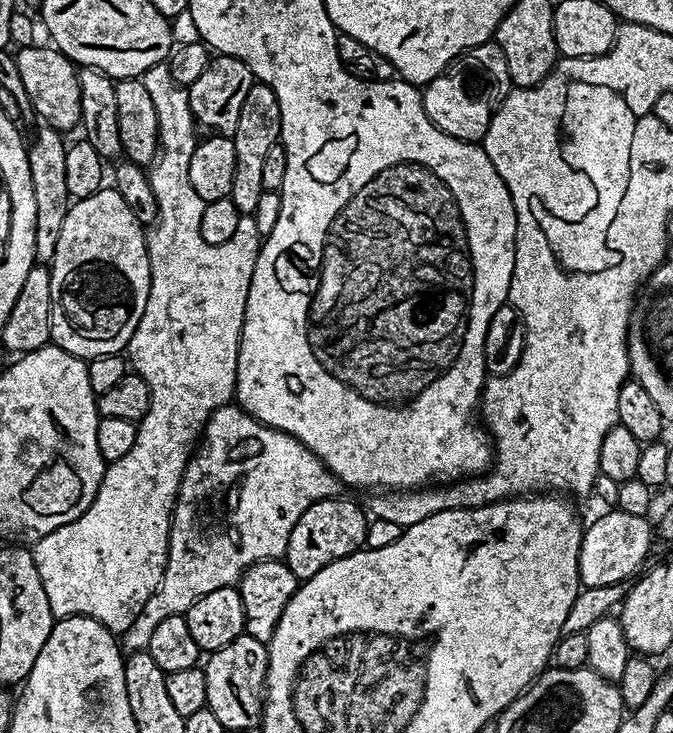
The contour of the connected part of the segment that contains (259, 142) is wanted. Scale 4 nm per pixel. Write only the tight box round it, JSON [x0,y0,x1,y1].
[230,82,282,214]

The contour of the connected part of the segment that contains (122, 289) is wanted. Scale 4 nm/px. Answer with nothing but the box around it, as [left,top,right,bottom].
[50,186,150,361]

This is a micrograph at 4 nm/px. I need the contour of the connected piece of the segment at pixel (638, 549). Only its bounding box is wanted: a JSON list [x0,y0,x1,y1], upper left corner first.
[578,510,654,587]

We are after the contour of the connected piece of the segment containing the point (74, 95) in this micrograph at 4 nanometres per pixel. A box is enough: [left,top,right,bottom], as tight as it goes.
[15,42,82,133]

